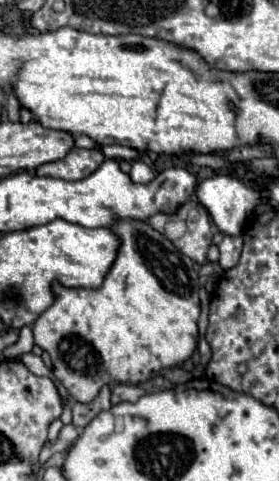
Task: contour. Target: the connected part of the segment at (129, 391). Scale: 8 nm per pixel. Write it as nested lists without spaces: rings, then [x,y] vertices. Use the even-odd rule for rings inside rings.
[[[126,383],[114,385],[114,389],[112,389],[112,403],[114,403],[114,405],[116,405],[116,403],[122,403],[122,401],[134,403],[134,401],[138,401],[142,395],[144,395],[144,389],[140,389],[138,385],[126,385]]]

